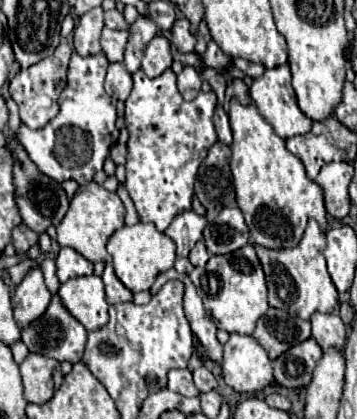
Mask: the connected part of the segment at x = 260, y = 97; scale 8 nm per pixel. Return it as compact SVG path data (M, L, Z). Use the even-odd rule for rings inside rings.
M280 64L276 68L266 70L260 78L256 78L250 86L250 96L258 108L258 112L272 124L272 128L276 130L276 134L280 138L292 138L298 134L306 134L312 128L312 120L306 118L306 114L302 114L302 110L296 104L296 94L292 88L292 74L288 64Z

